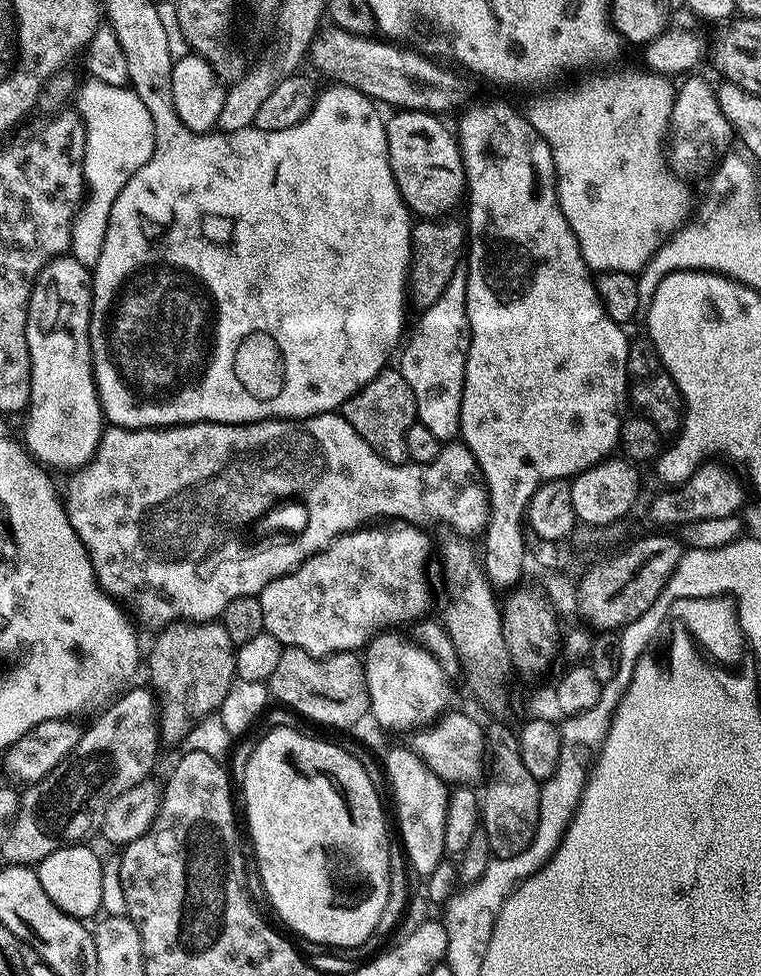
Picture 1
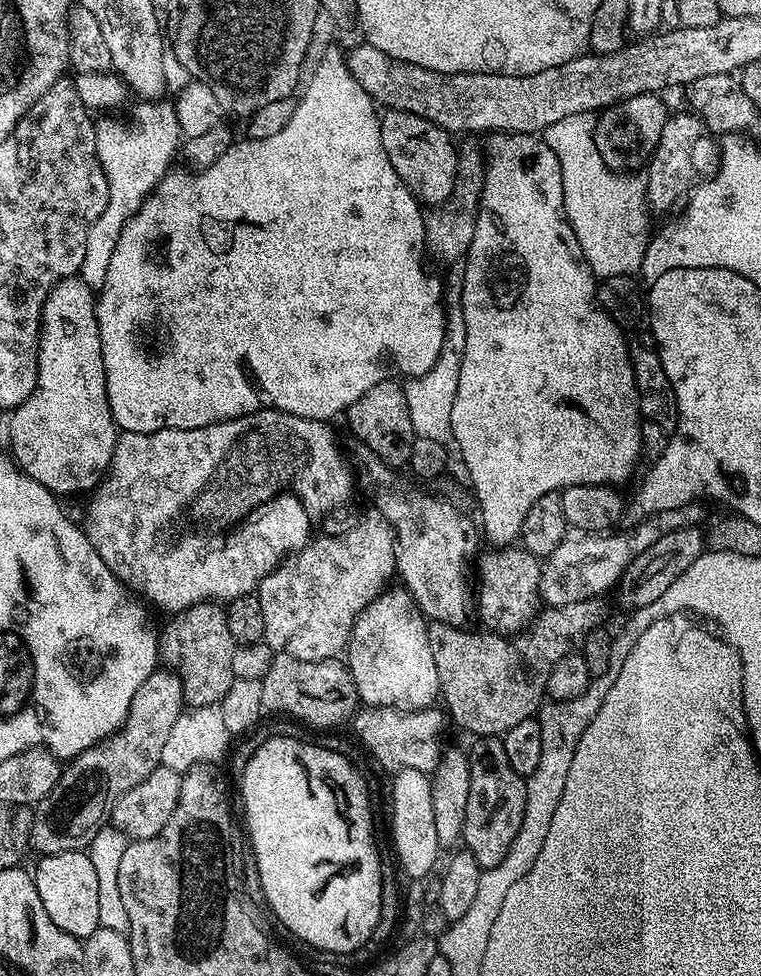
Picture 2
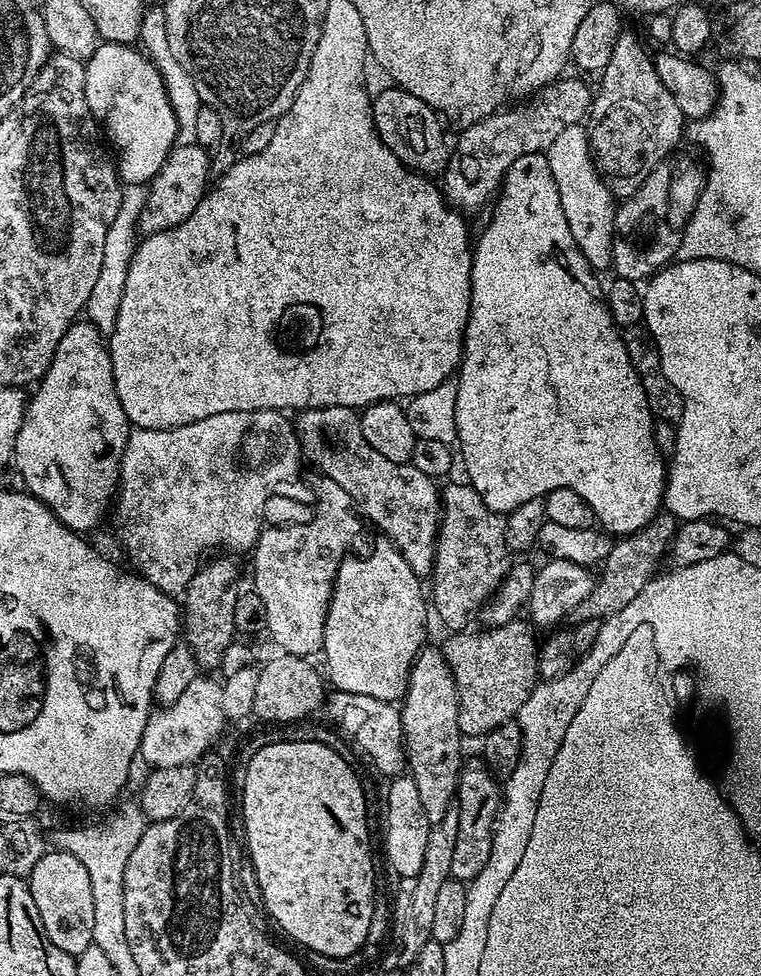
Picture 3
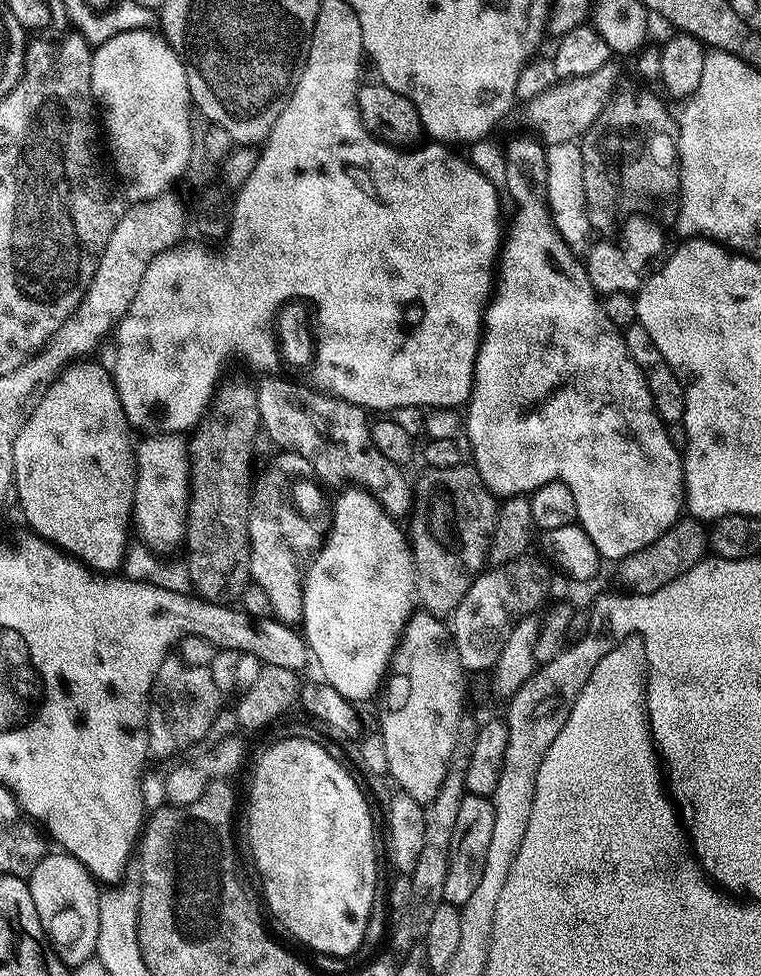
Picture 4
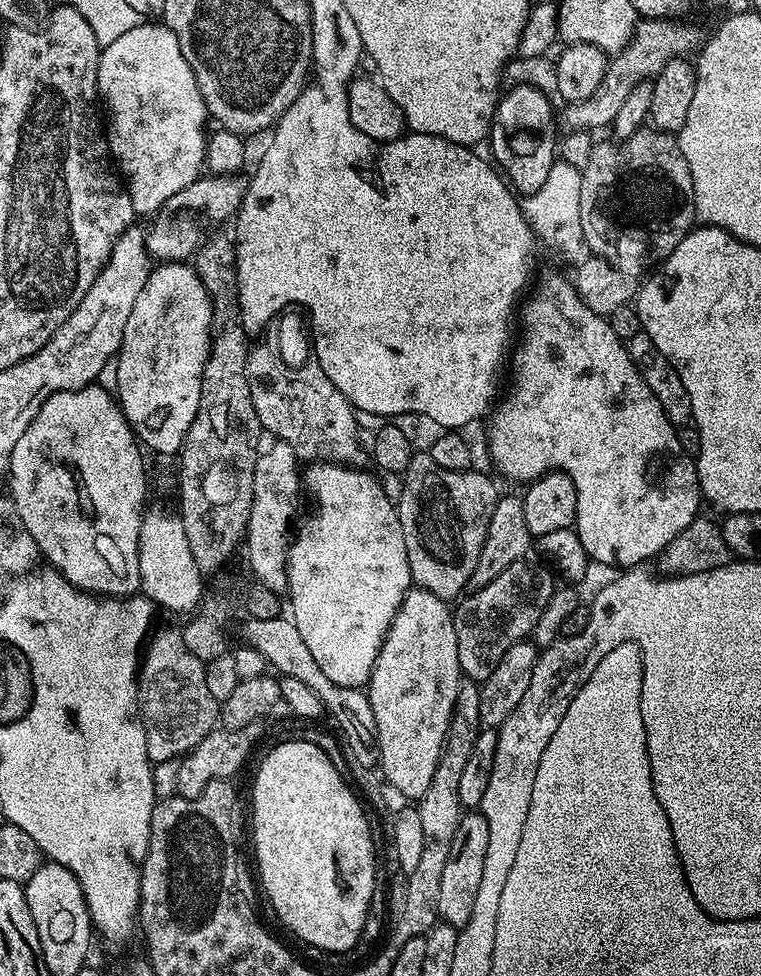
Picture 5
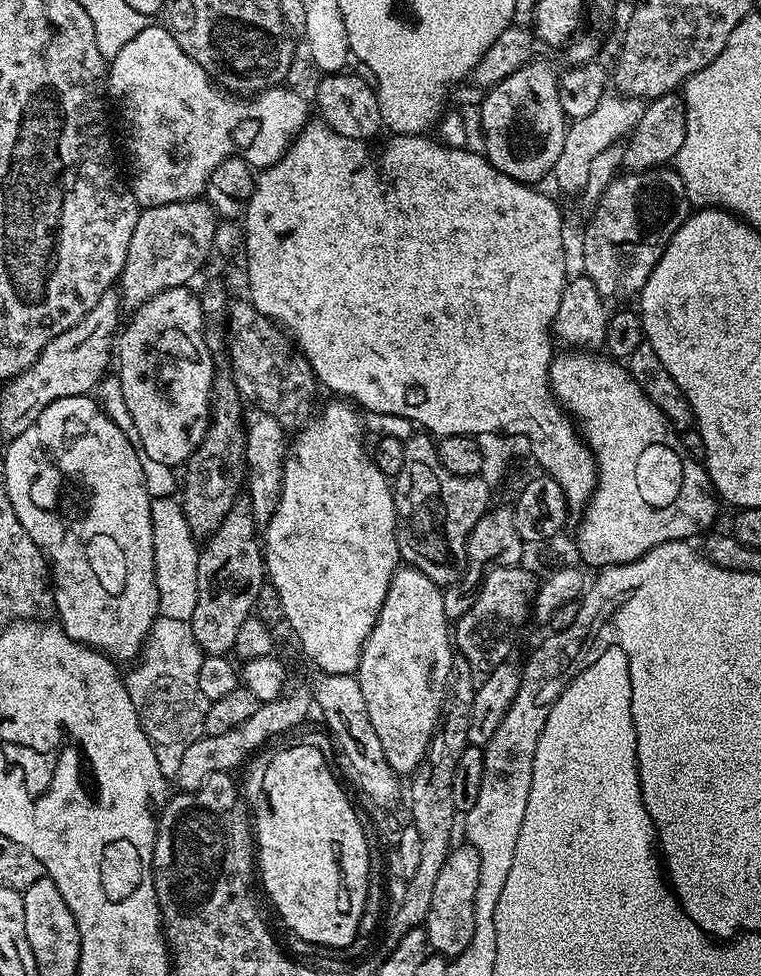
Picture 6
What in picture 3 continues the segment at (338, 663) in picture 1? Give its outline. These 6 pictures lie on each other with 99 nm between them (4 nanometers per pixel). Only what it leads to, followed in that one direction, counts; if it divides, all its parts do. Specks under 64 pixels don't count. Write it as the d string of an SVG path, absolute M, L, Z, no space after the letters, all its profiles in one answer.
M276 654L276 657L269 662L268 665L263 665L258 674L258 687L254 694L254 706L252 707L252 716L255 719L266 720L269 725L287 724L293 722L304 722L311 712L316 712L325 707L326 691L324 692L324 684L326 688L326 680L318 669L312 665L303 656L289 656L287 654Z

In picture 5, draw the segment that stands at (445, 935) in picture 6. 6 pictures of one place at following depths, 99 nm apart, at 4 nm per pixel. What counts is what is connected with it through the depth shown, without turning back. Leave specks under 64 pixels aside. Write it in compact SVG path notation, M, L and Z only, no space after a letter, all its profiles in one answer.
M478 810L463 813L458 822L458 831L450 845L446 866L443 867L438 889L437 917L443 923L457 930L470 922L470 914L474 911L474 897L478 894L478 885L482 882L482 869L486 863L486 849L490 843L490 829L486 826L486 818Z

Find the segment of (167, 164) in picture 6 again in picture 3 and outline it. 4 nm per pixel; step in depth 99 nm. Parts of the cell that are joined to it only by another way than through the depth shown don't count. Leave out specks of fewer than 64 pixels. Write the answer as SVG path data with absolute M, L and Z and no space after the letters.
M104 42L87 59L84 69L86 102L107 143L116 147L114 160L121 181L128 186L147 185L178 143L174 100L163 84L159 67L139 47Z

